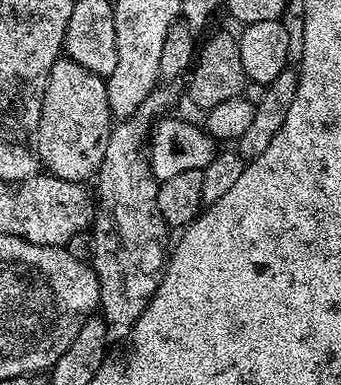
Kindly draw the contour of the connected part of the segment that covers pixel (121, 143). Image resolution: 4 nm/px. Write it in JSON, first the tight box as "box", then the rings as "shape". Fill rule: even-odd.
{"box":[90,88,176,327],"shape":[[[157,88],[150,92],[150,96],[146,96],[146,100],[142,100],[142,104],[138,104],[138,112],[134,112],[131,118],[117,121],[112,127],[112,135],[106,144],[106,156],[102,160],[100,171],[96,173],[94,179],[94,217],[90,231],[94,236],[96,251],[92,256],[90,265],[100,281],[99,309],[102,311],[104,321],[113,327],[131,327],[132,323],[138,320],[138,316],[142,316],[142,312],[158,288],[166,259],[170,254],[170,241],[168,242],[170,227],[158,208],[160,183],[152,175],[146,147],[150,141],[154,123],[165,117],[171,111],[168,109],[175,102],[176,94],[174,91]]]}

